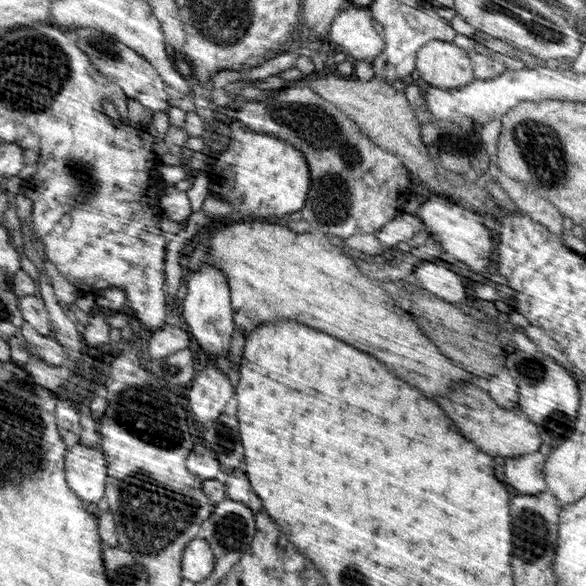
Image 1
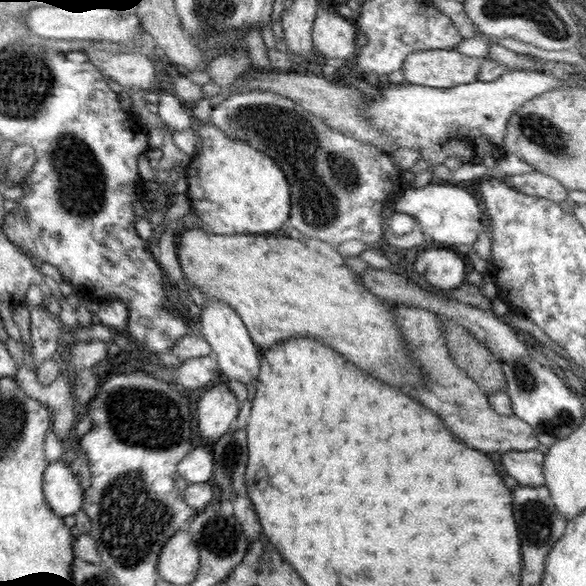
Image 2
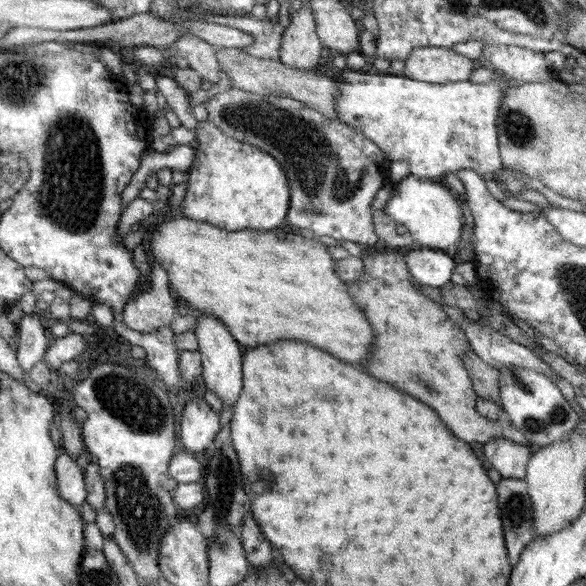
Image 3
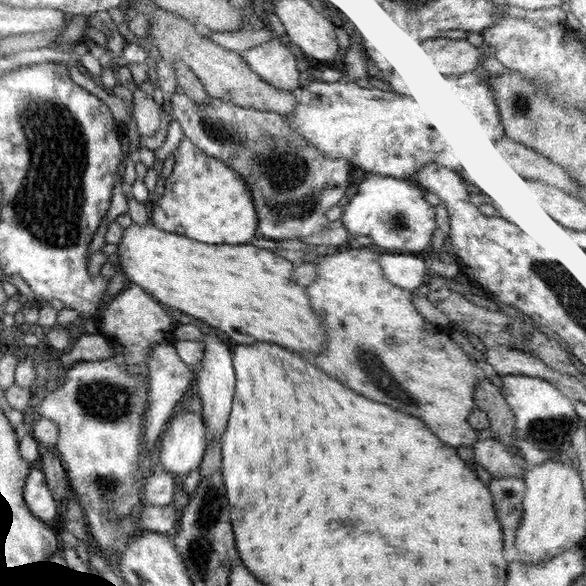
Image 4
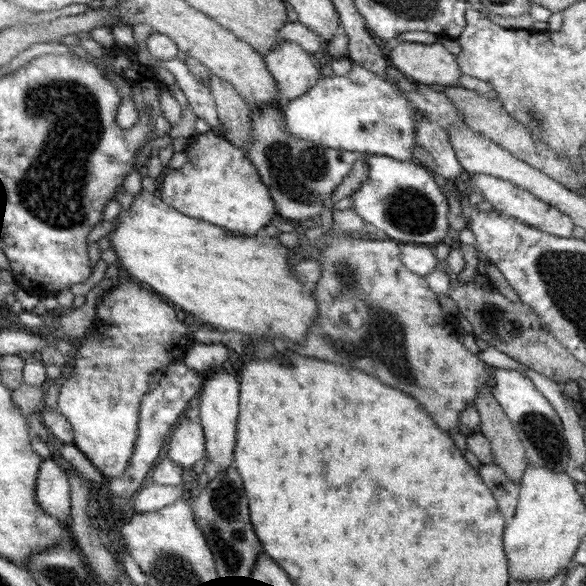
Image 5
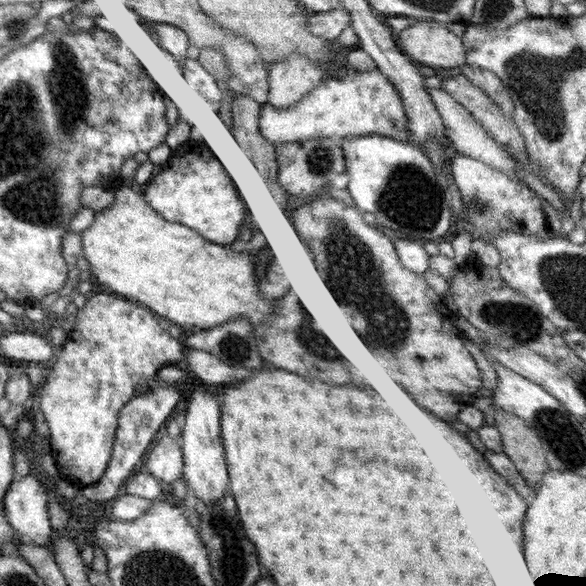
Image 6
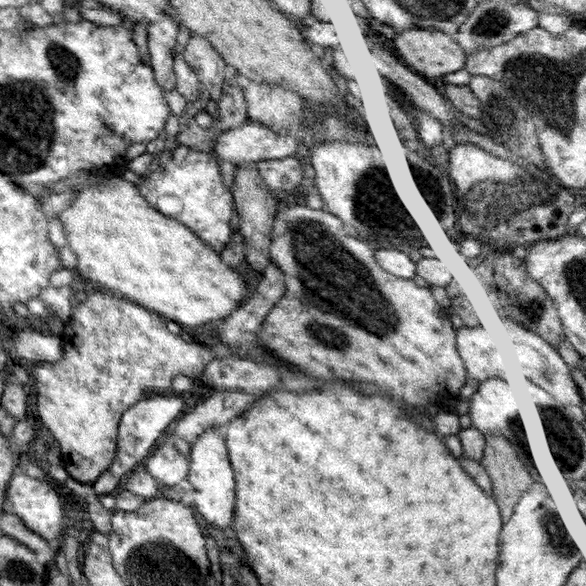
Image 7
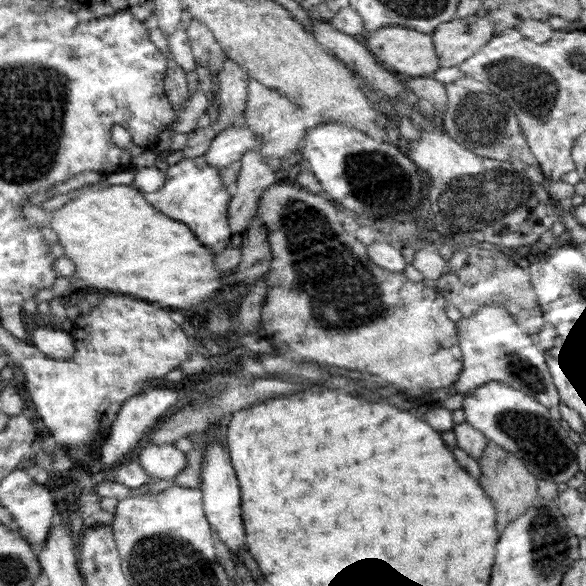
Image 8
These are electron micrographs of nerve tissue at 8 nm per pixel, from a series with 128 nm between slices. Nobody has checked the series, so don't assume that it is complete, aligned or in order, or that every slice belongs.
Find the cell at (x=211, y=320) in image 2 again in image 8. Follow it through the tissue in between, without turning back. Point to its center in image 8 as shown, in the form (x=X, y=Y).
(x=221, y=492)

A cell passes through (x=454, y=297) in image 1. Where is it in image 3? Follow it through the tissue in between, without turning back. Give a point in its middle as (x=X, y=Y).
(x=433, y=268)

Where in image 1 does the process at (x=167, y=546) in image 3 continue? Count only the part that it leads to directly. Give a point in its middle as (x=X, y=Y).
(x=198, y=560)

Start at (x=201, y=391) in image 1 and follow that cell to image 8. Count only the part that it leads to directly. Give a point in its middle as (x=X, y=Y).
(x=163, y=462)

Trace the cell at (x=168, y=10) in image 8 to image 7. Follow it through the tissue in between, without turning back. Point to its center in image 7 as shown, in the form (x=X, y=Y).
(x=162, y=33)

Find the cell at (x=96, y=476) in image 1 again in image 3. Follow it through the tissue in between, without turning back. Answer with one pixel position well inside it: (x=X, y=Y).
(x=71, y=487)

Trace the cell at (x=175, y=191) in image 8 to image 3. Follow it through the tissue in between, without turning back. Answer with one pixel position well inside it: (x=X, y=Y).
(x=233, y=185)

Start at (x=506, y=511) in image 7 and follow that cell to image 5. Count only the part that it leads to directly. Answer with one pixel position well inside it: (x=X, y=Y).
(x=509, y=453)

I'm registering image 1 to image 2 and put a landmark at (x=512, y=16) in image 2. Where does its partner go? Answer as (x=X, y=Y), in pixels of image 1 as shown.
(x=498, y=11)

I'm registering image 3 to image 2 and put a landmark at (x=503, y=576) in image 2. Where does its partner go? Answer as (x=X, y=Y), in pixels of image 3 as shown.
(x=492, y=571)

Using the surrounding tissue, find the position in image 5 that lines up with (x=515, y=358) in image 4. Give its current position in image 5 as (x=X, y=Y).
(x=507, y=353)

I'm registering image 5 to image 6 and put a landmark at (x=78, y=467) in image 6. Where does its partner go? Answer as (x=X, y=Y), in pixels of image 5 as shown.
(x=93, y=457)

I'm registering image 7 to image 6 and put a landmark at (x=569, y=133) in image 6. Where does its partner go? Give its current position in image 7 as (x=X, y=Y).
(x=583, y=135)

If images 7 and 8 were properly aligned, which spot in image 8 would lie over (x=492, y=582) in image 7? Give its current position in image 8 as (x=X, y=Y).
(x=490, y=578)

